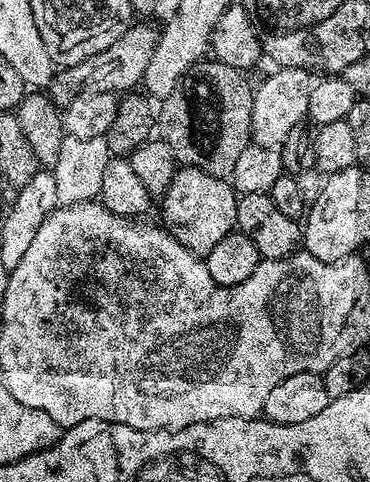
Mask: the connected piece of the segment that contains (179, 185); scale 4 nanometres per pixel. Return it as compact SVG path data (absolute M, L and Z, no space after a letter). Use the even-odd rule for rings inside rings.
M181 166L167 192L160 195L160 221L170 236L183 244L183 248L204 256L211 252L211 248L215 248L215 244L219 244L219 240L223 240L223 236L234 233L238 197L232 181L216 178L194 166Z

